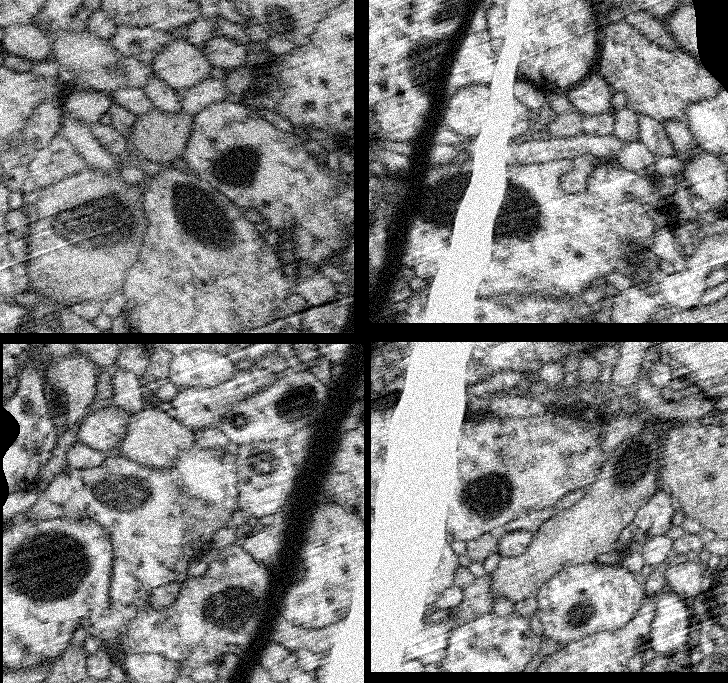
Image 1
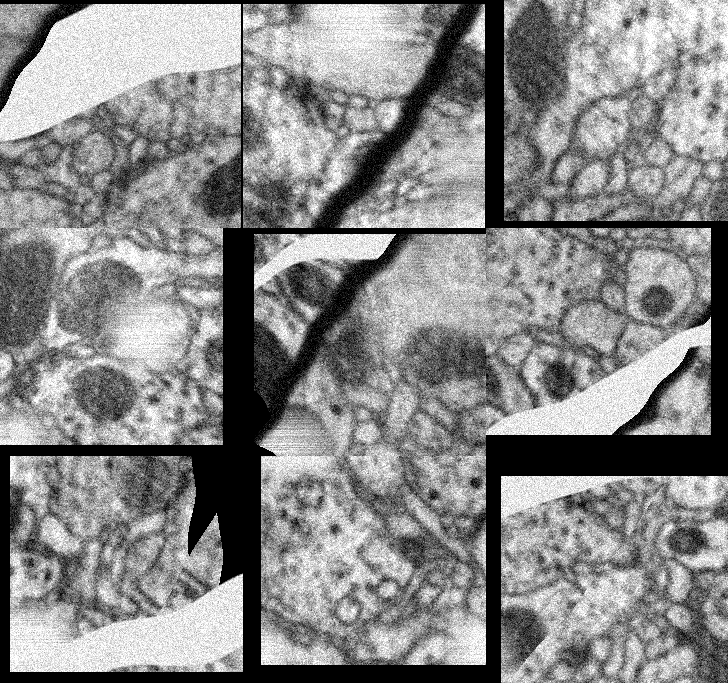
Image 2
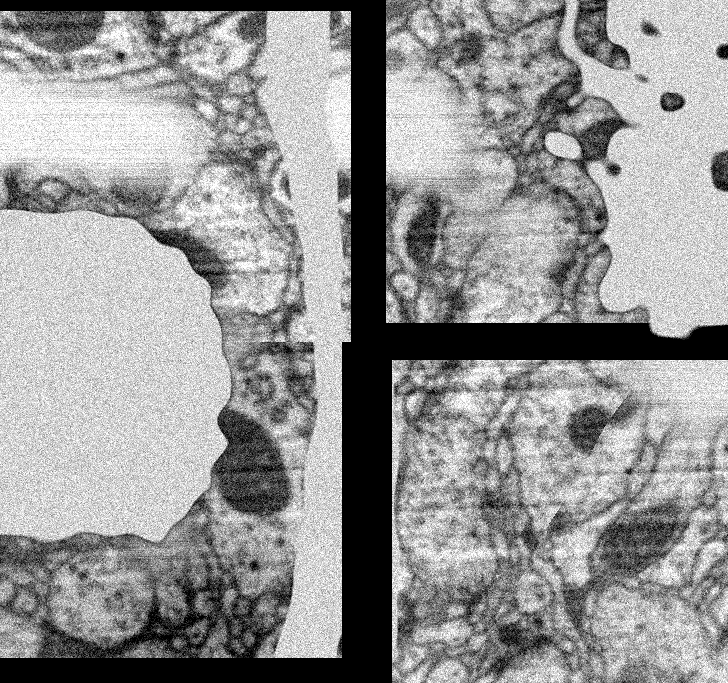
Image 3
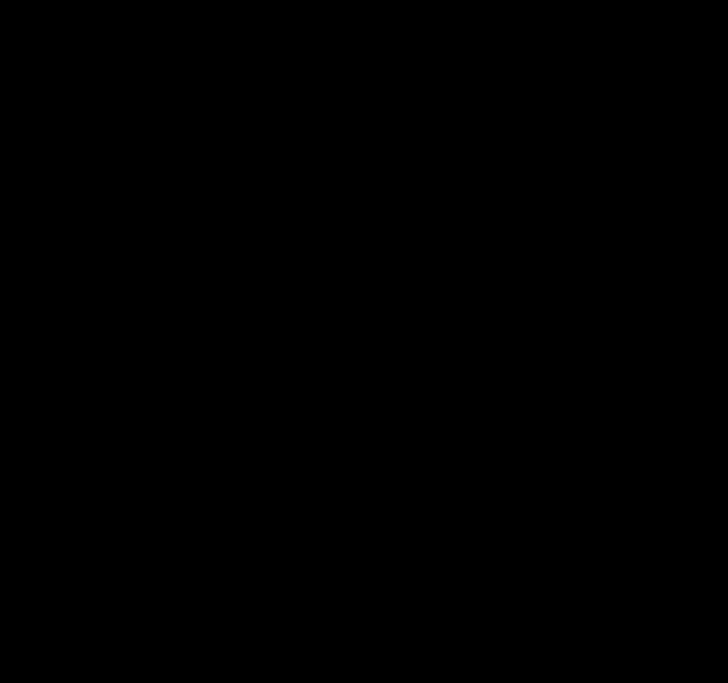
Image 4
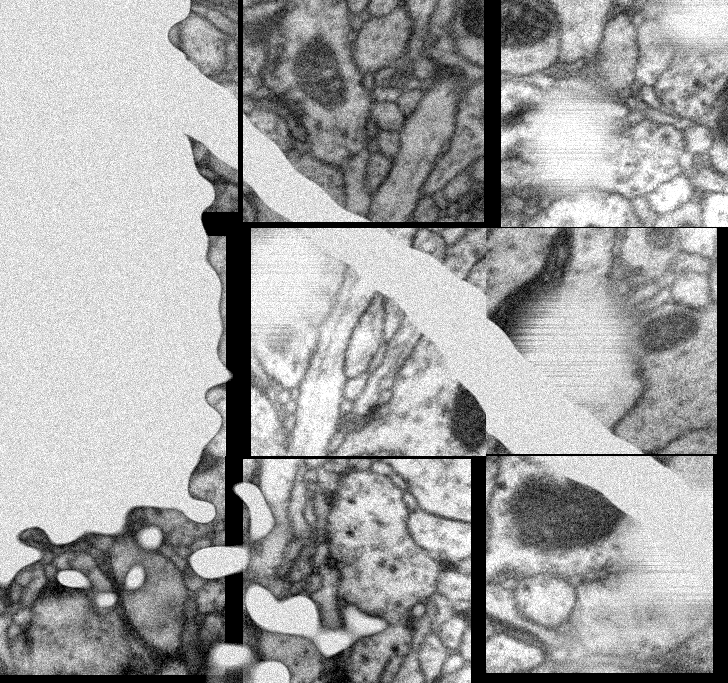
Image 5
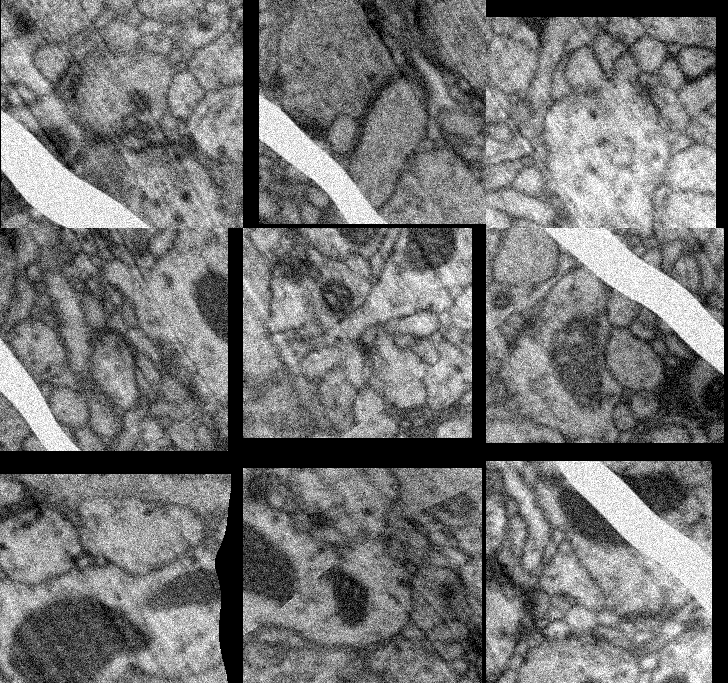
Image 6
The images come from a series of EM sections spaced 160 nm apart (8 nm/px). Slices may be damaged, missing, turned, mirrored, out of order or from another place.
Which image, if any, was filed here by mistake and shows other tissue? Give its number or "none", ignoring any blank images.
none

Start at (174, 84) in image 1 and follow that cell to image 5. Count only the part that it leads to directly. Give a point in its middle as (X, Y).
(723, 217)

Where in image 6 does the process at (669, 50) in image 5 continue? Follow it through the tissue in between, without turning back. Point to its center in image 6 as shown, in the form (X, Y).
(182, 94)

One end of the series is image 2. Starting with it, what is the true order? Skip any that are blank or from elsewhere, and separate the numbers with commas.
2, 3, 1, 6, 5

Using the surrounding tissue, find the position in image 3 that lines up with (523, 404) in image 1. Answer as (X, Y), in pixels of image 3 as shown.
(508, 503)

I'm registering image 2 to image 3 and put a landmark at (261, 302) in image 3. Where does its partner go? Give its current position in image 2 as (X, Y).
(48, 215)

